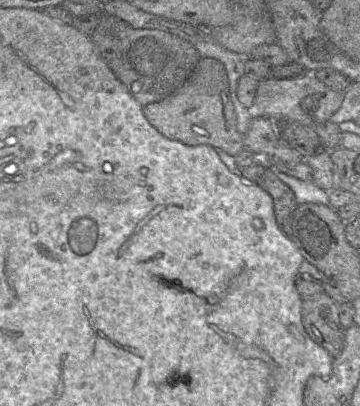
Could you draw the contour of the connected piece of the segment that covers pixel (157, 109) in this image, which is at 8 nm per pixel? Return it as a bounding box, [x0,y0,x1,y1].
[142,57,245,157]

